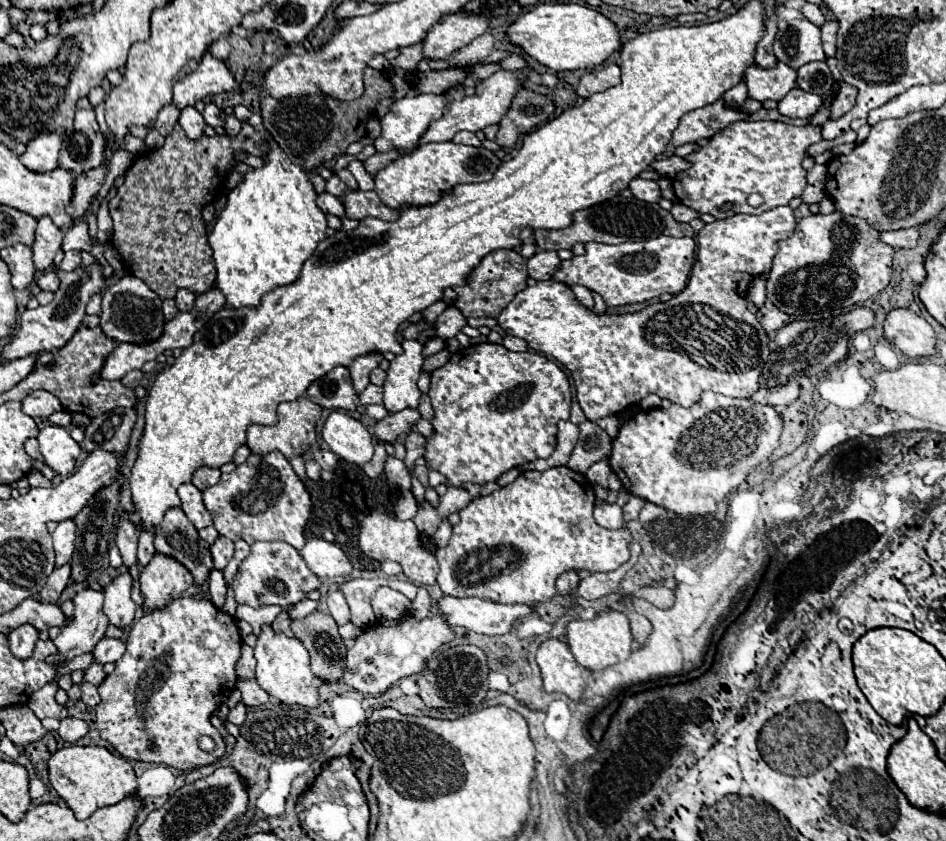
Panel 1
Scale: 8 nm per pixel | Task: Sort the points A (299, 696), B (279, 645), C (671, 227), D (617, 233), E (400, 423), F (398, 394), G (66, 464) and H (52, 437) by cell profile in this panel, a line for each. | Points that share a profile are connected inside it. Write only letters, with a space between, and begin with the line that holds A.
A B
C D
E
F
G H

